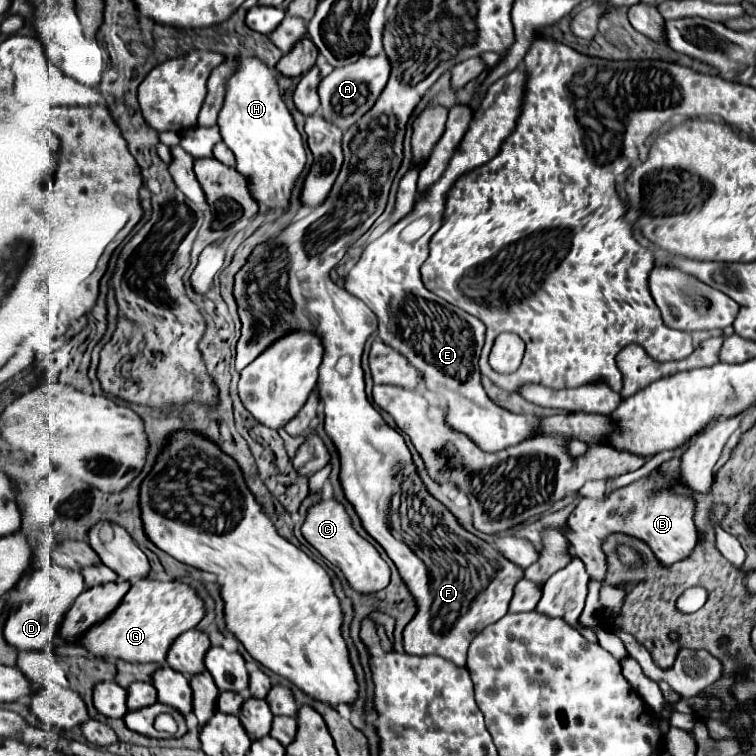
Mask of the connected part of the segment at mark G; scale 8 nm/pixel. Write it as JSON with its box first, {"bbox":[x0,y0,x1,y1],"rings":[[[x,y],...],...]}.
{"bbox":[79,578,205,662],"rings":[[[141,578],[131,584],[121,606],[81,636],[79,646],[87,648],[93,656],[107,656],[125,662],[165,662],[167,650],[177,636],[195,628],[205,618],[205,604],[199,594],[183,582],[159,582]]]}

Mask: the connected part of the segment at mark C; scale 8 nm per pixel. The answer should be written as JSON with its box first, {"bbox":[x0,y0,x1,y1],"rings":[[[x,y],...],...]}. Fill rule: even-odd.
{"bbox":[301,498,389,594],"rings":[[[329,498],[329,500],[319,500],[317,504],[313,504],[307,510],[307,516],[301,524],[301,534],[321,556],[325,556],[333,566],[337,566],[343,572],[347,582],[357,592],[371,594],[371,592],[381,590],[389,584],[389,566],[387,566],[387,562],[379,556],[375,546],[371,542],[367,542],[353,528],[349,514],[345,512],[345,506],[339,500]]]}

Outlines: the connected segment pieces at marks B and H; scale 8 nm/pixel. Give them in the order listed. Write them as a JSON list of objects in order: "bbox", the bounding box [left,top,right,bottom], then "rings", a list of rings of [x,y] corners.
[{"bbox":[567,472,697,580],"rings":[[[655,472],[649,478],[641,478],[625,488],[619,488],[615,492],[611,492],[607,498],[581,498],[581,502],[577,504],[577,508],[571,512],[567,526],[569,526],[569,554],[571,556],[579,556],[585,566],[587,566],[587,574],[595,580],[603,580],[605,570],[607,570],[607,562],[605,562],[605,554],[601,552],[601,540],[609,534],[609,532],[627,532],[633,534],[641,540],[645,540],[651,550],[655,552],[655,556],[663,562],[663,564],[673,564],[679,562],[683,558],[687,558],[691,554],[691,550],[697,544],[697,534],[695,534],[695,524],[693,524],[693,514],[695,514],[695,502],[687,496],[679,496],[679,494],[669,494],[667,490],[663,490],[663,486],[657,486],[657,482],[663,480],[655,480]]]},{"bbox":[217,58,307,210],"rings":[[[239,58],[239,70],[227,82],[227,96],[217,124],[223,142],[237,158],[235,170],[247,176],[255,202],[269,210],[287,210],[295,182],[307,164],[307,154],[293,116],[279,94],[275,72],[255,58]]]}]

